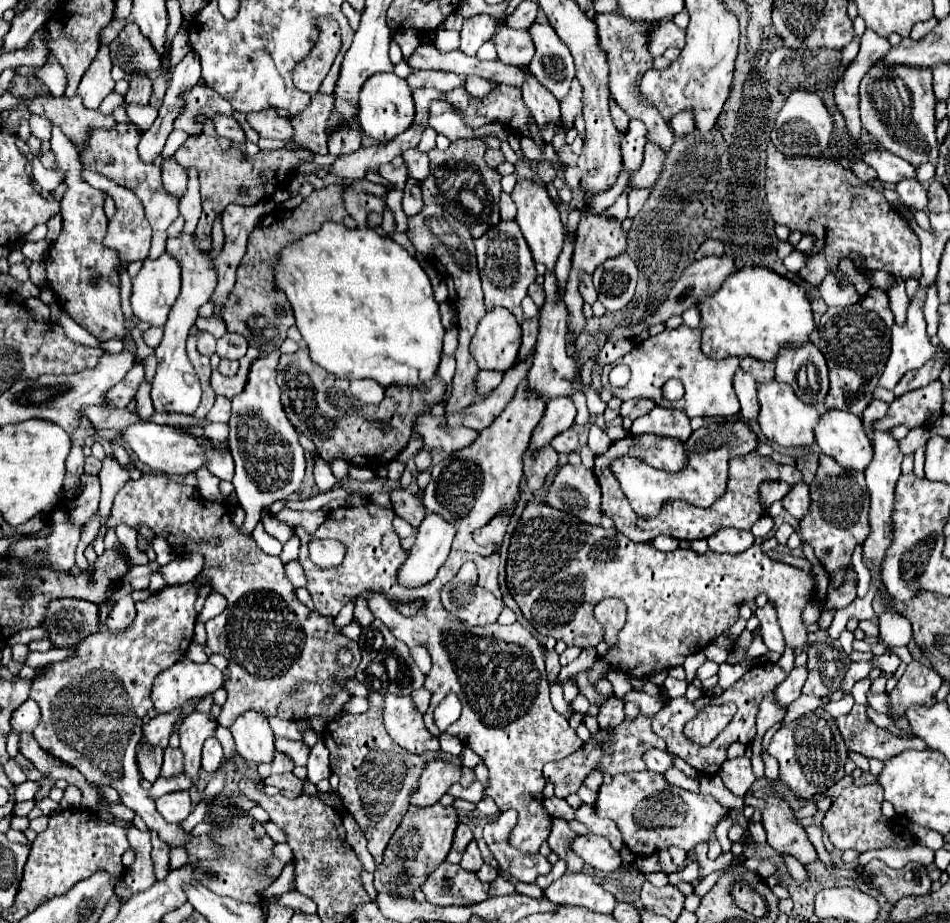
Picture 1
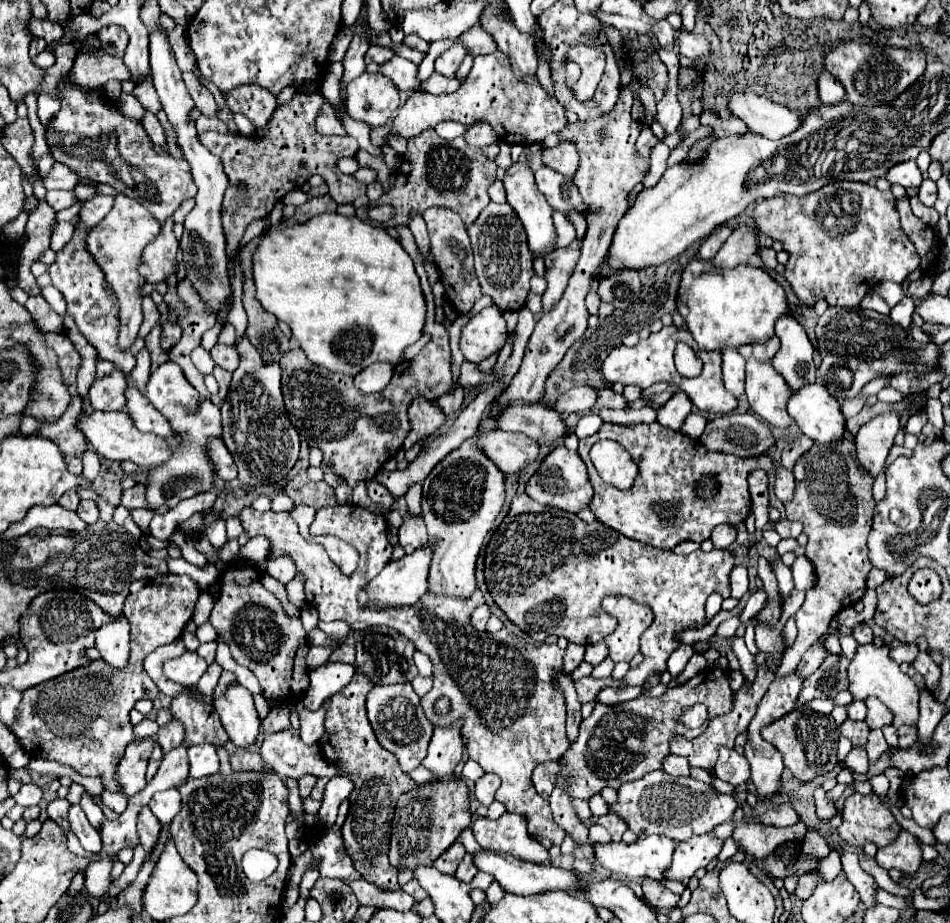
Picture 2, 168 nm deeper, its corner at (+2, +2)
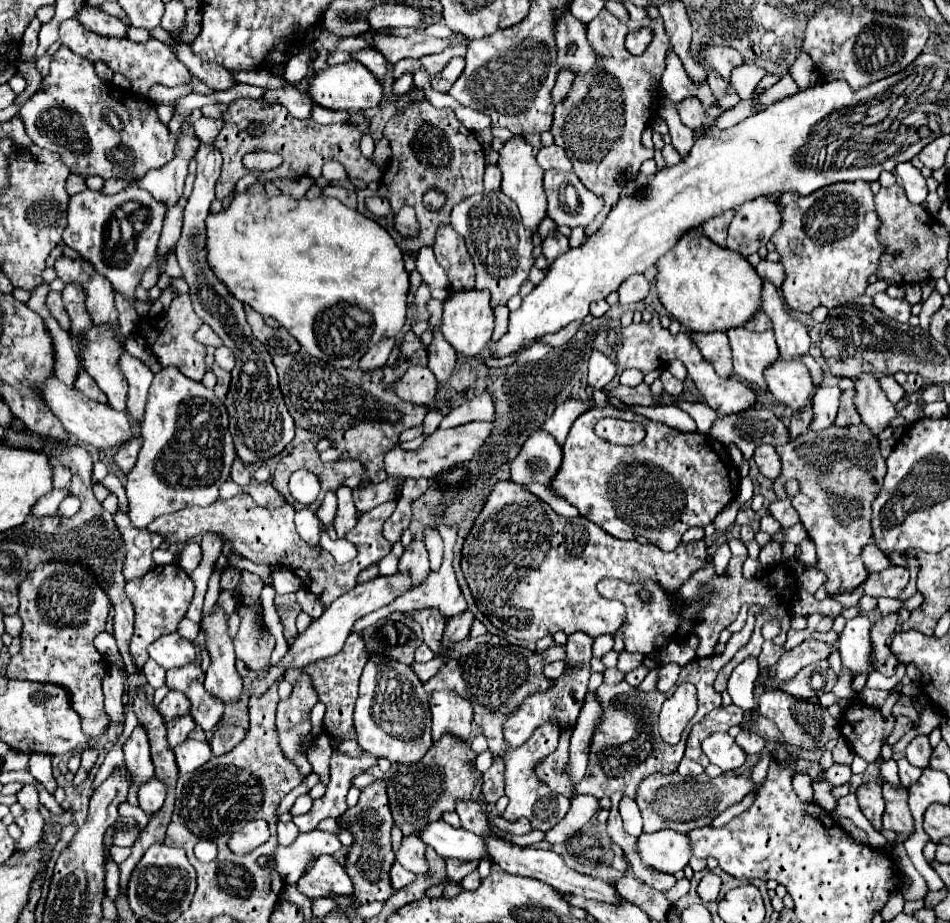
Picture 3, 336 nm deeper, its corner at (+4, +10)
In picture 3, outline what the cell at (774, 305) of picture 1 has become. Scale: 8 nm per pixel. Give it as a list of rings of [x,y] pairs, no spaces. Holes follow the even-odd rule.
[[[691,229],[687,237],[681,237],[679,243],[659,259],[655,281],[663,307],[693,333],[741,327],[761,309],[763,279],[753,265],[741,253],[707,241],[701,229]]]

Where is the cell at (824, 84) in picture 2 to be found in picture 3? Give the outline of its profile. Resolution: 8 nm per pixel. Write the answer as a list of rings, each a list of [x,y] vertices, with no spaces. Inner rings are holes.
[[[801,53],[801,55],[797,57],[797,61],[795,61],[795,63],[791,65],[791,69],[789,69],[789,75],[795,79],[795,83],[797,83],[801,89],[809,89],[809,87],[813,87],[813,85],[819,81],[815,63],[811,61],[811,57],[807,57],[807,53]]]

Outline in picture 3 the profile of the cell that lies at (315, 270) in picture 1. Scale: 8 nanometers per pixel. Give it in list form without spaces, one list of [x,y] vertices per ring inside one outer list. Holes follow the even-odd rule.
[[[261,183],[249,187],[245,195],[233,197],[231,205],[225,207],[221,213],[211,213],[207,217],[207,261],[215,275],[227,285],[227,289],[241,301],[251,305],[257,313],[263,317],[277,319],[297,341],[299,345],[313,357],[327,361],[333,367],[357,367],[359,359],[371,349],[371,345],[377,345],[381,339],[393,339],[403,329],[407,319],[407,299],[409,299],[409,273],[405,271],[403,251],[397,247],[393,237],[375,221],[365,215],[361,215],[355,209],[345,207],[337,199],[331,197],[317,197],[317,199],[293,199],[289,195],[279,197],[267,197]]]

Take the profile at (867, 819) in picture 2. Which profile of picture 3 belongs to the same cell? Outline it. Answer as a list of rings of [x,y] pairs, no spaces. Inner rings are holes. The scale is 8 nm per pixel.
[[[875,781],[859,785],[857,801],[859,801],[863,815],[869,819],[869,823],[877,831],[881,831],[881,815],[883,815],[883,809],[885,809],[885,803],[883,803],[883,797],[881,797],[881,785],[875,783]]]

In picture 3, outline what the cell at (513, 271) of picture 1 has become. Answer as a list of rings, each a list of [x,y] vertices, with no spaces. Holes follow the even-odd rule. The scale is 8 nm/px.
[[[481,193],[473,195],[451,211],[451,227],[463,235],[469,255],[473,257],[477,269],[477,285],[475,289],[489,289],[491,291],[491,305],[503,305],[513,295],[519,293],[519,287],[525,283],[531,267],[535,265],[533,259],[533,241],[531,231],[523,227],[519,211],[509,197],[503,193]]]

